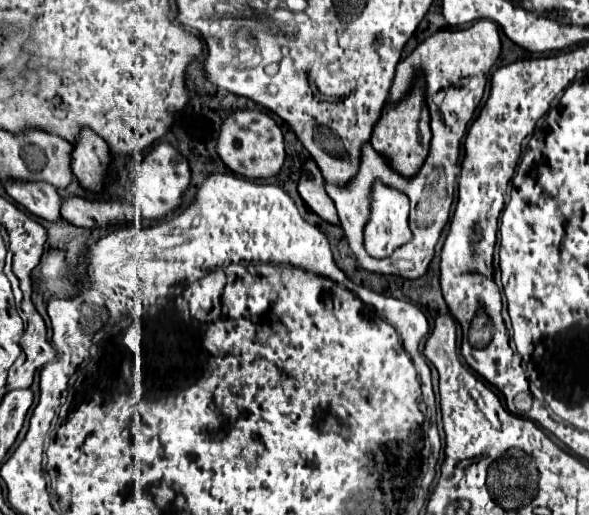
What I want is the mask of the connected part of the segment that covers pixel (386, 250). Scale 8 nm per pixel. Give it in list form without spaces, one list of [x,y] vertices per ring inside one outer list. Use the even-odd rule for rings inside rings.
[[[381,180],[373,182],[373,188],[371,188],[371,214],[369,214],[369,220],[367,220],[367,226],[363,230],[363,236],[365,236],[365,250],[369,256],[373,258],[387,258],[393,254],[393,250],[397,250],[399,246],[407,244],[411,240],[411,228],[409,228],[409,198],[383,184]]]

